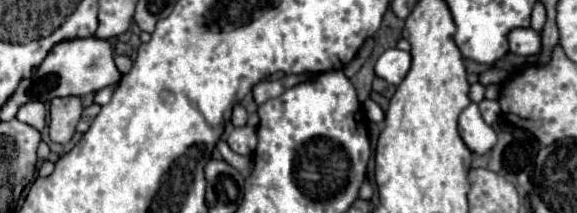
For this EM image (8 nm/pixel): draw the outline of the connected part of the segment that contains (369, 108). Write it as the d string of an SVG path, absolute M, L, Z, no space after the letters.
M371 98L363 104L363 110L365 110L365 114L367 114L373 122L377 122L377 124L385 120L385 112L383 112L383 108L381 108L375 100L371 100Z

